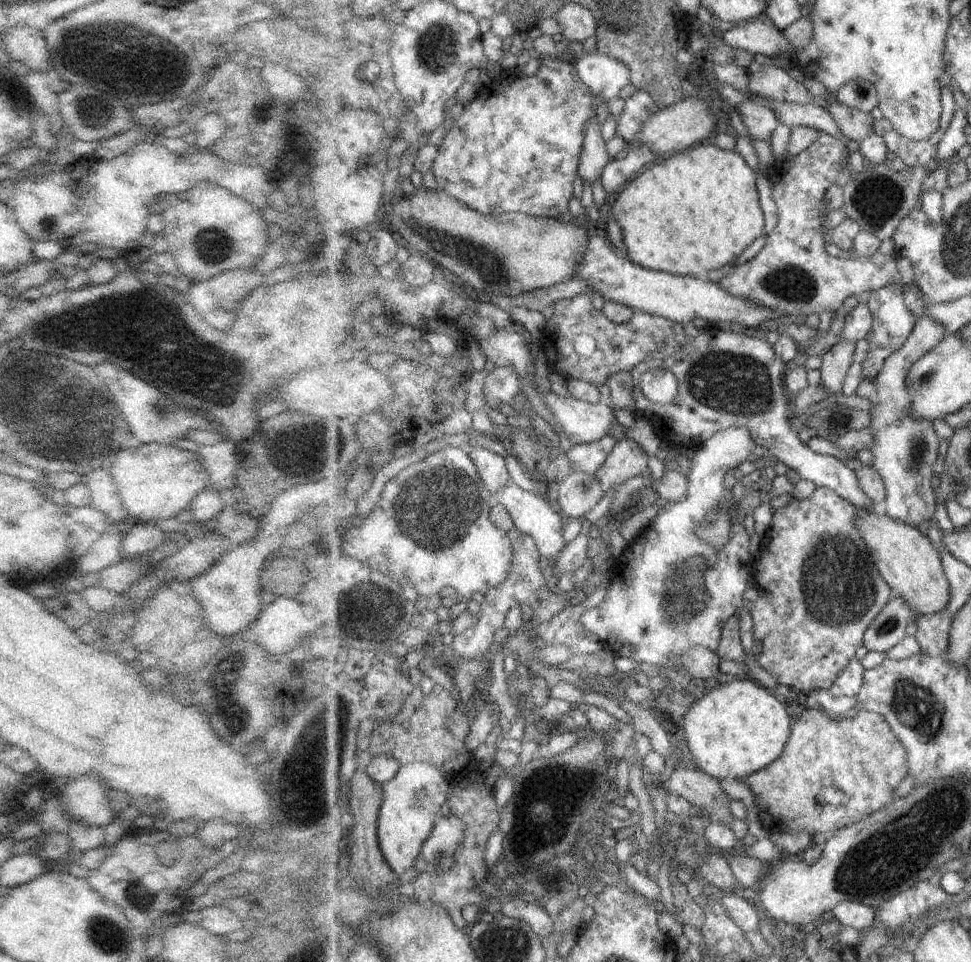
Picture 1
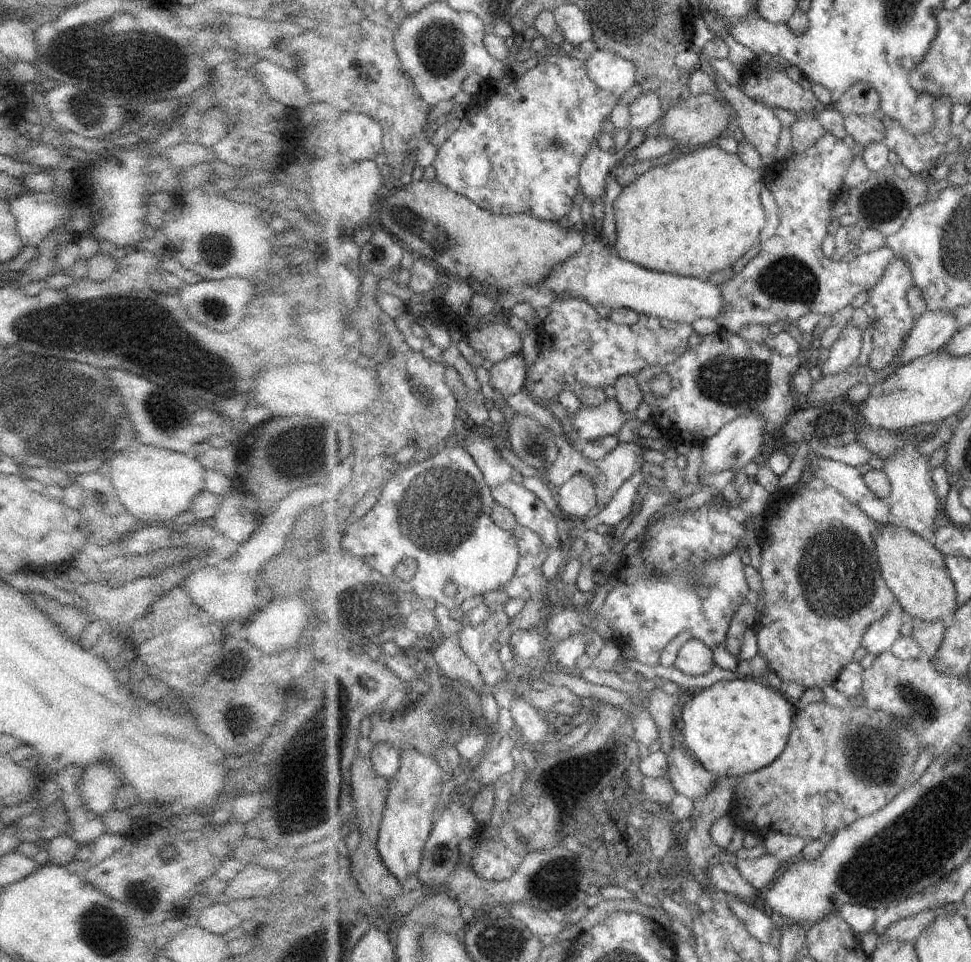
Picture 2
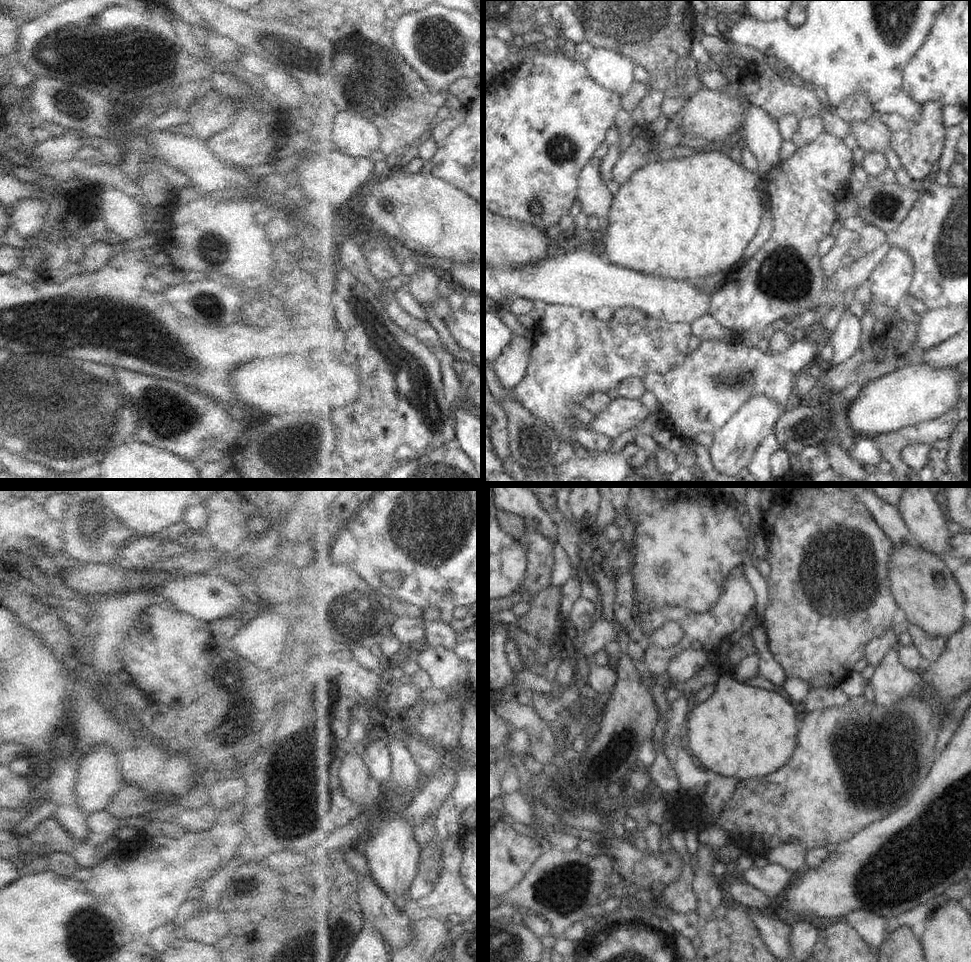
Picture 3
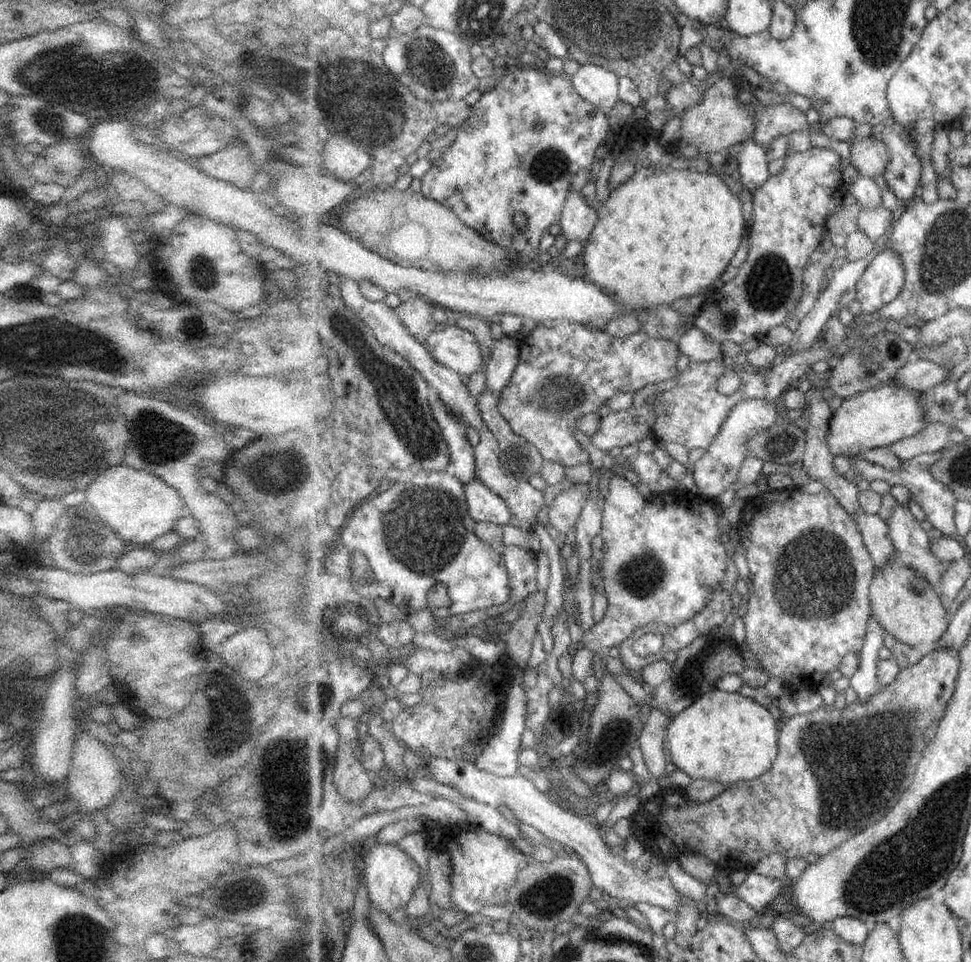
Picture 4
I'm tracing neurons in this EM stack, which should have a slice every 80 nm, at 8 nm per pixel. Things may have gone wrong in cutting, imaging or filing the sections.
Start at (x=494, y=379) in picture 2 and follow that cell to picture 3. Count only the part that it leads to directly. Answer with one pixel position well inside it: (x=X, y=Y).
(x=511, y=366)

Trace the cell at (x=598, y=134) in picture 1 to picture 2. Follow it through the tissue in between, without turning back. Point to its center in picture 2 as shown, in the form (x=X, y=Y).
(x=594, y=171)

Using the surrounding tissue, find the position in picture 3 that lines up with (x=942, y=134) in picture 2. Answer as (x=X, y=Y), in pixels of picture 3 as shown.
(x=938, y=134)

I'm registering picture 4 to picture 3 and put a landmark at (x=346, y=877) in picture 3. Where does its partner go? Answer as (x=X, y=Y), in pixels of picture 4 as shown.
(x=339, y=886)

